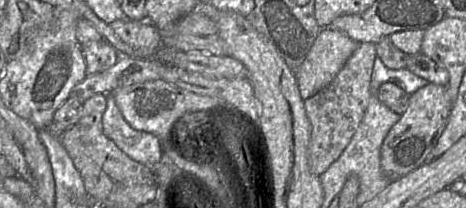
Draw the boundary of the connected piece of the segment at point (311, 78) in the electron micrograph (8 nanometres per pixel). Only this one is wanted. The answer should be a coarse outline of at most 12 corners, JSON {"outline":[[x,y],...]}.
{"outline":[[321,29],[296,73],[303,101],[332,82],[358,45]]}

